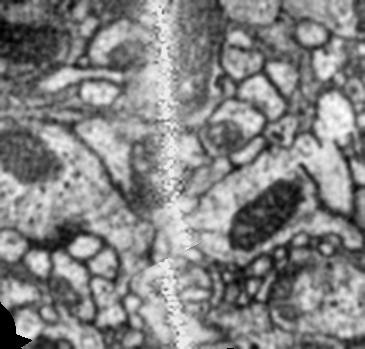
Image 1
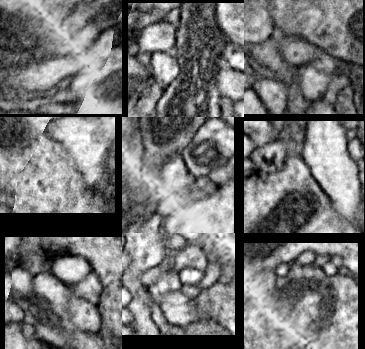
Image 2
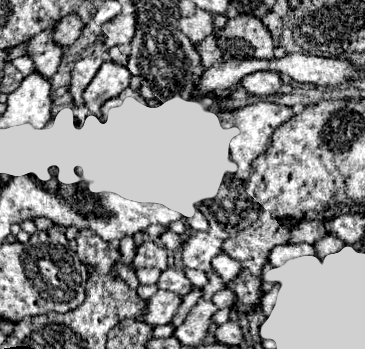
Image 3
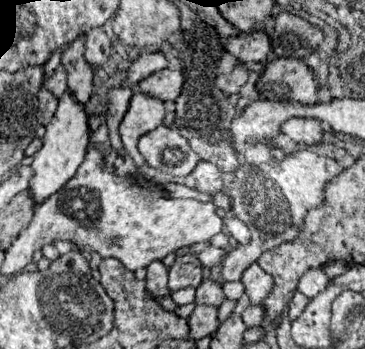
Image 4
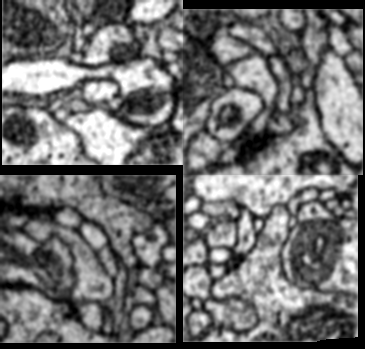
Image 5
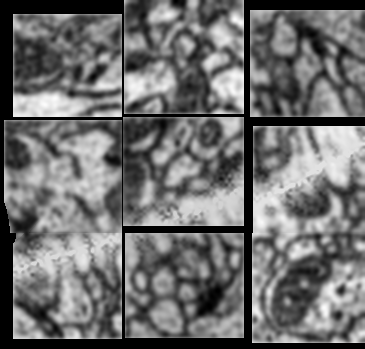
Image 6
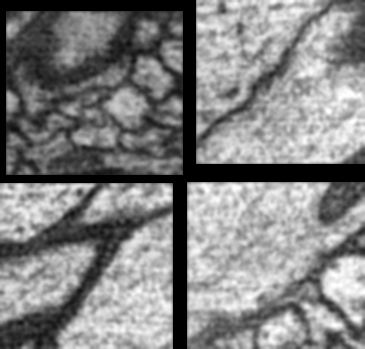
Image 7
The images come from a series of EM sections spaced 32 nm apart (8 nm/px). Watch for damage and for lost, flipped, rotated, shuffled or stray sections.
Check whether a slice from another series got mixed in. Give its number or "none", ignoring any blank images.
7

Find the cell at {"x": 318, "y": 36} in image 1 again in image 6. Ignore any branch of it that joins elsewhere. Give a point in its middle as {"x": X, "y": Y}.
{"x": 283, "y": 44}

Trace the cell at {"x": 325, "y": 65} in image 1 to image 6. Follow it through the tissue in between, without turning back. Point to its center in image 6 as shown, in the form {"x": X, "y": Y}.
{"x": 309, "y": 64}

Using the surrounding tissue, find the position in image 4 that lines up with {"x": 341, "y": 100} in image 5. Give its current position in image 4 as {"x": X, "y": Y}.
{"x": 65, "y": 136}

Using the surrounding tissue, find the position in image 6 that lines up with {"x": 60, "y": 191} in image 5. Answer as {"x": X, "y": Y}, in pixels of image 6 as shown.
{"x": 60, "y": 228}

